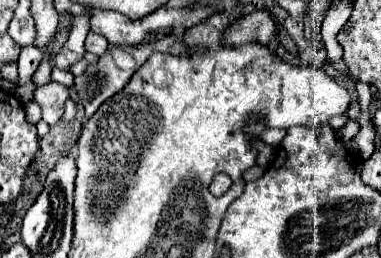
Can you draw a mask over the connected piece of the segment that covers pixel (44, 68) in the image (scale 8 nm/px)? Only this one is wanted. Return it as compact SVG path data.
M46 55L46 57L42 59L42 63L38 65L36 73L32 75L32 83L34 83L36 87L42 87L42 85L50 83L50 69L52 69L52 59Z

